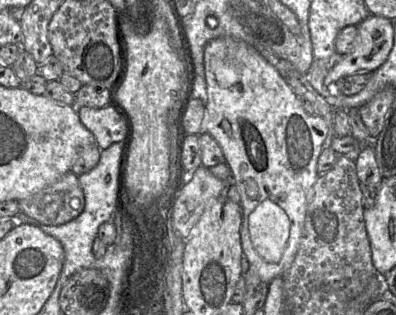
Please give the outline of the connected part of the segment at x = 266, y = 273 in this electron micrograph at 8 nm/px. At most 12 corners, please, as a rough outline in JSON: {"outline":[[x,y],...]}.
{"outline":[[253,46],[204,49],[200,134],[261,280],[298,251],[330,133]]}

